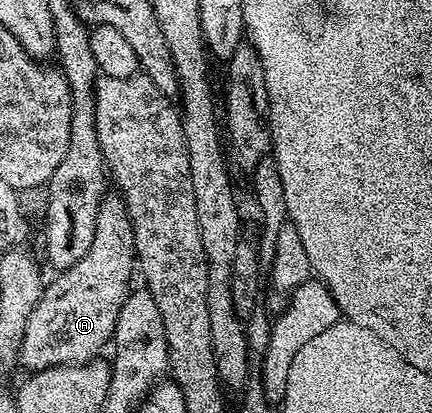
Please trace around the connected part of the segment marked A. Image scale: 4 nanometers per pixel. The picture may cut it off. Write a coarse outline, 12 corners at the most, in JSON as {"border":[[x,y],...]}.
{"border":[[106,194],[91,250],[44,285],[19,364],[84,364],[134,283],[133,223]]}

